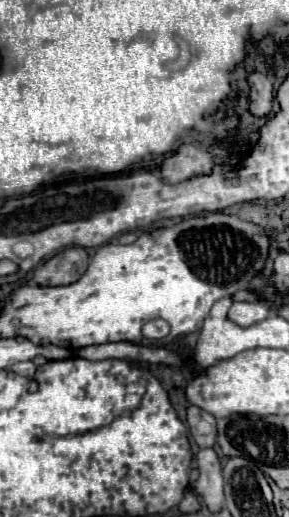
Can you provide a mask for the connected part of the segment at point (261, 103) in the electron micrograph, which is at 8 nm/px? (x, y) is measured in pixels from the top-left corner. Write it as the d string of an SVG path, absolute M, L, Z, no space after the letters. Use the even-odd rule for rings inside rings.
M255 70L247 76L247 82L251 88L251 112L255 116L267 116L271 112L271 104L273 104L271 80L265 74L261 74L259 70Z

